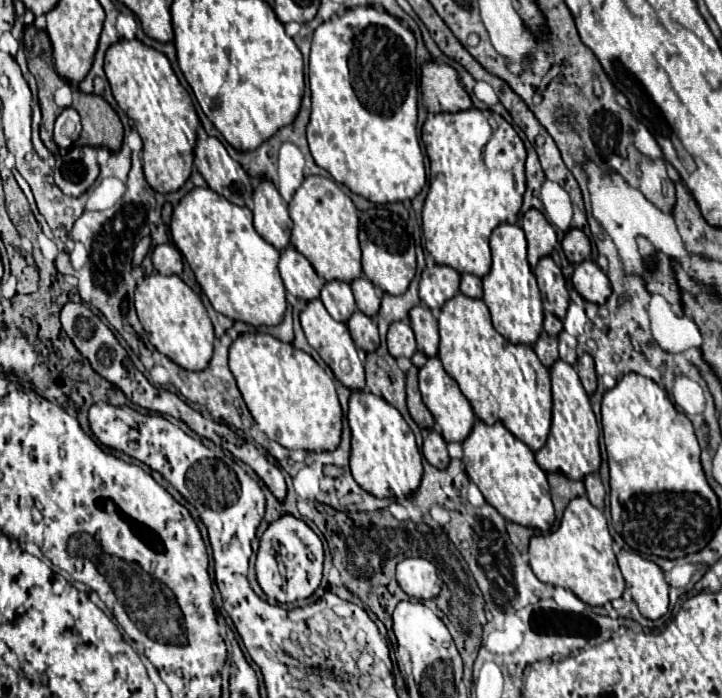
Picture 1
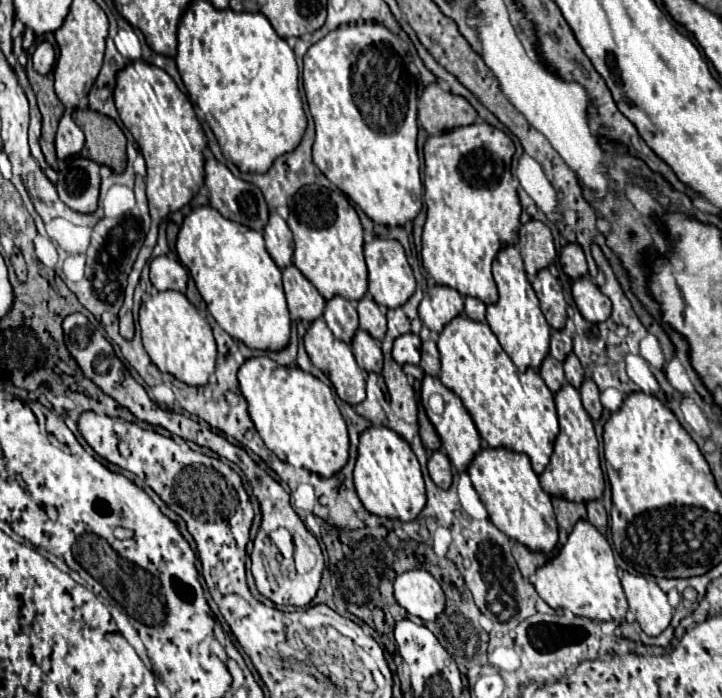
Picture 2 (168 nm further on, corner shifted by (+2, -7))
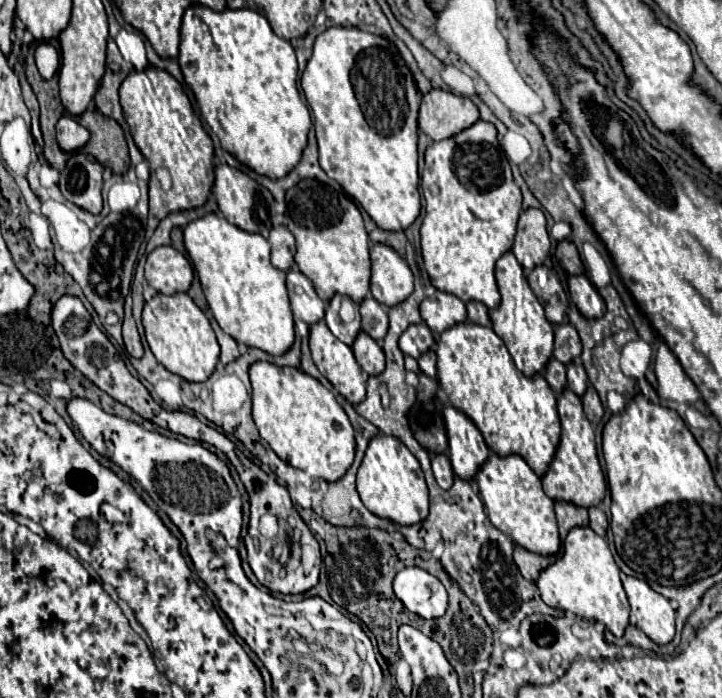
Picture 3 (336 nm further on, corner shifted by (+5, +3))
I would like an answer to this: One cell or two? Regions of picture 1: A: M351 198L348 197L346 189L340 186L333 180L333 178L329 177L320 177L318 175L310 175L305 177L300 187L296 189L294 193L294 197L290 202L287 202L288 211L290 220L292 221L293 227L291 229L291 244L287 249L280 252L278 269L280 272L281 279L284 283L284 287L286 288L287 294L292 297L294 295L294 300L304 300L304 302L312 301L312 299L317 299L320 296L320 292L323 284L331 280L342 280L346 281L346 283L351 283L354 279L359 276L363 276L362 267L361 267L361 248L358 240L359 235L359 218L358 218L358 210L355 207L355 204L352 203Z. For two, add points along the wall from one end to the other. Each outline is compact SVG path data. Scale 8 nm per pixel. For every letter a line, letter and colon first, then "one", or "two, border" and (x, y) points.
A: two, border (290, 244), (305, 257), (326, 281)

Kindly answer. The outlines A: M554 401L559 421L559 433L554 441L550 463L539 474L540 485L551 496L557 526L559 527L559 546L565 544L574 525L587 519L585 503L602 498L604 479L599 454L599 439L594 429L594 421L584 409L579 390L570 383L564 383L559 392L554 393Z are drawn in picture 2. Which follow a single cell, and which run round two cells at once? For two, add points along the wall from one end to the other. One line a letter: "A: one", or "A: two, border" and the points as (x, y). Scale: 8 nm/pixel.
A: two, border (551, 497), (562, 497), (568, 501), (584, 503)

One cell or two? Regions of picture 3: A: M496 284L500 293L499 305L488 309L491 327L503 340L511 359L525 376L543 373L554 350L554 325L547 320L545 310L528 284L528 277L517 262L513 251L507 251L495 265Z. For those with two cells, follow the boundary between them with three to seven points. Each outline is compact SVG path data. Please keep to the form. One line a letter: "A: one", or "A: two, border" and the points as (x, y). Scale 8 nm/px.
A: one

